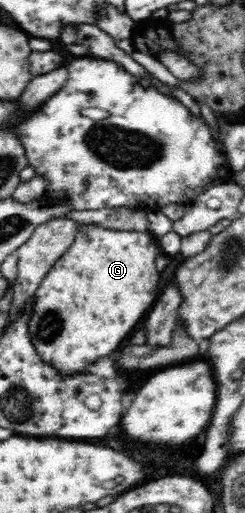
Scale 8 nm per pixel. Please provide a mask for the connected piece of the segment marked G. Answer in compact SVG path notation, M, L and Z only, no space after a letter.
M81 224L74 242L47 272L33 297L28 332L41 360L53 364L61 374L81 374L87 365L119 350L158 300L160 272L155 268L155 258L159 253L162 251L158 240L149 231L119 231Z

